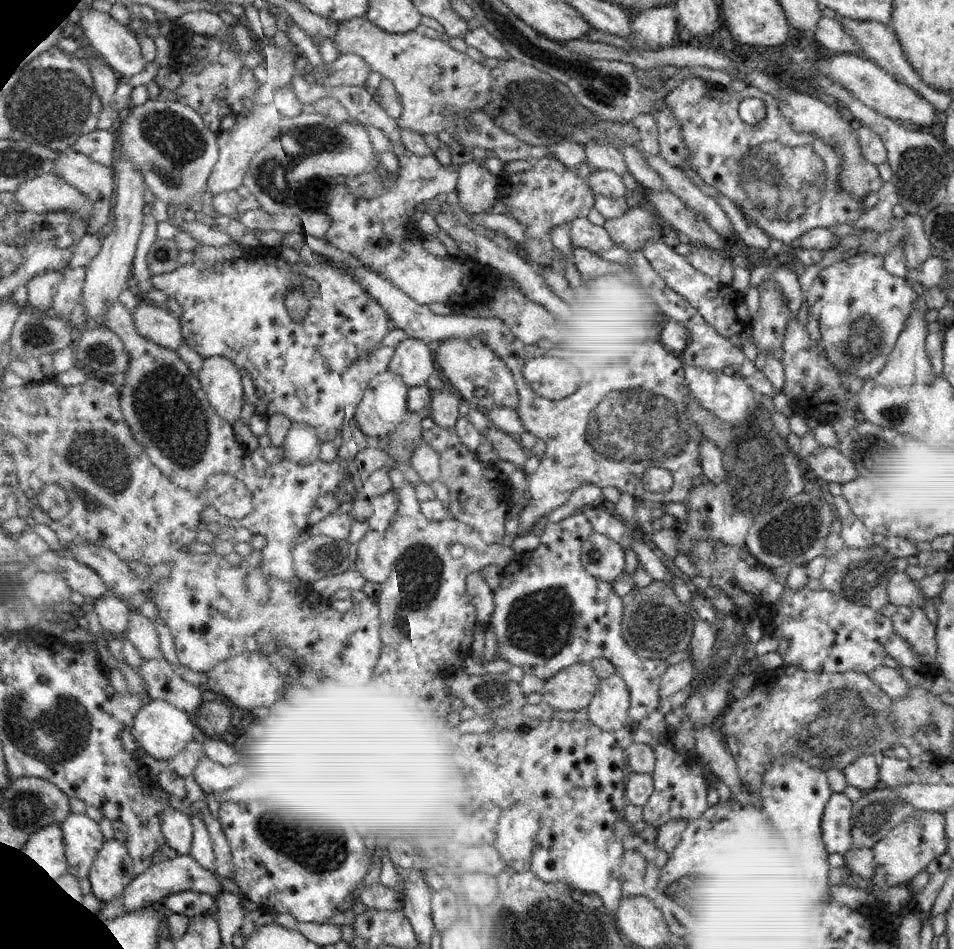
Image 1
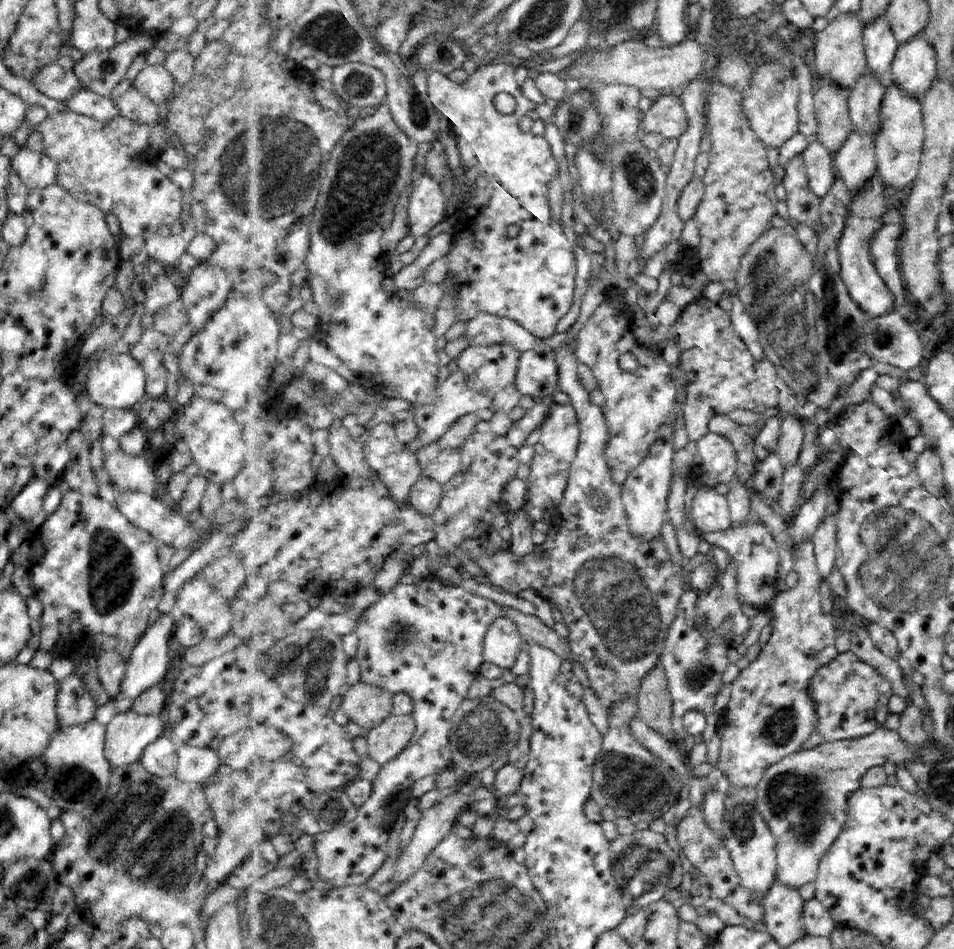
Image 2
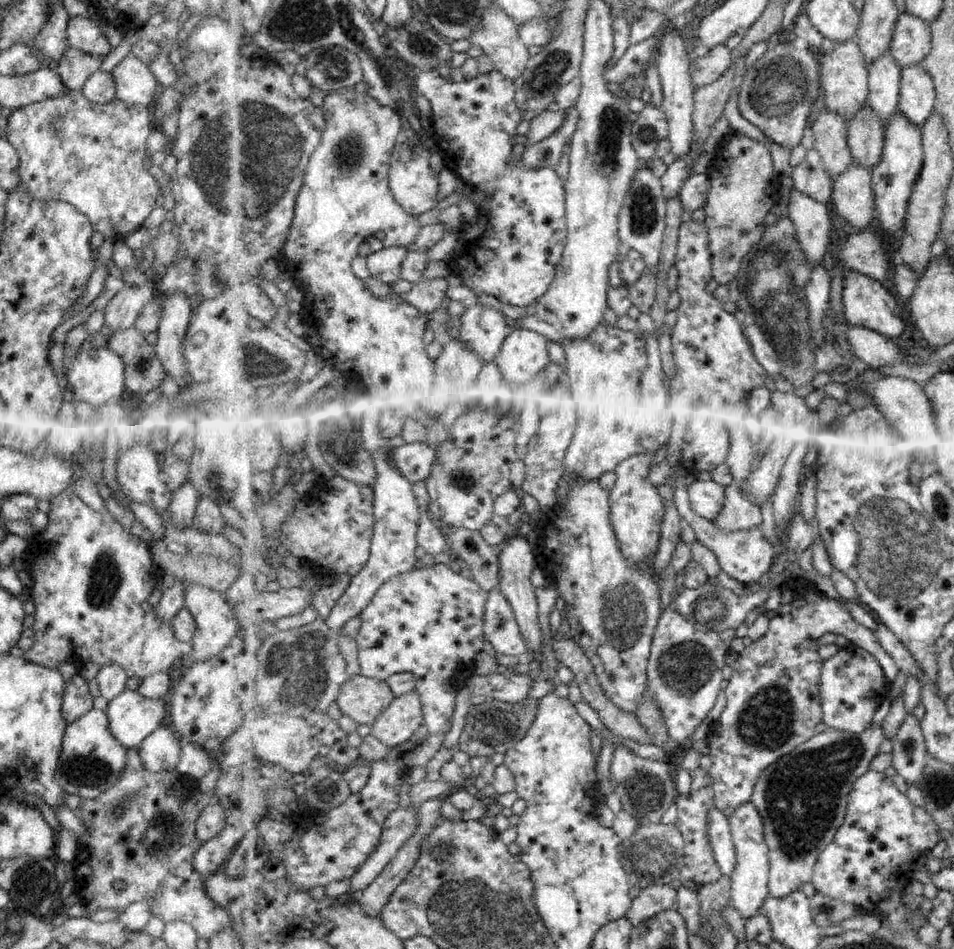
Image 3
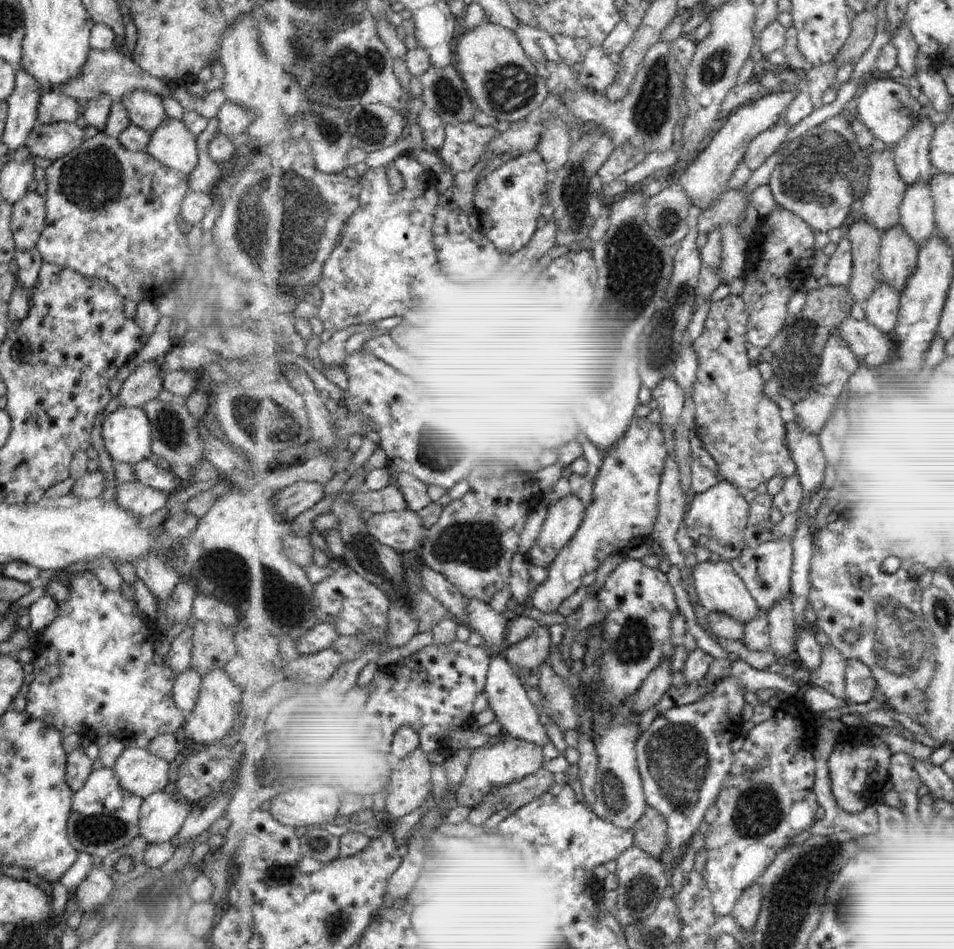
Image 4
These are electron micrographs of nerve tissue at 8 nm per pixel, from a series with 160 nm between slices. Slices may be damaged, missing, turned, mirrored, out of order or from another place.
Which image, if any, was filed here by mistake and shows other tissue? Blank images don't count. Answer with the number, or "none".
none

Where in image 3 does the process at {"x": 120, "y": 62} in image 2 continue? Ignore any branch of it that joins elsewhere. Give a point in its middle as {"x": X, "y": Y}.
{"x": 74, "y": 68}

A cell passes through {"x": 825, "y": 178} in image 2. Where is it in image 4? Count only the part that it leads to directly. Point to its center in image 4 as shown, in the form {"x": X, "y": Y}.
{"x": 841, "y": 265}

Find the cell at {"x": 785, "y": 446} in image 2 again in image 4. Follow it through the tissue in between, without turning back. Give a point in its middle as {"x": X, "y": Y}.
{"x": 767, "y": 572}

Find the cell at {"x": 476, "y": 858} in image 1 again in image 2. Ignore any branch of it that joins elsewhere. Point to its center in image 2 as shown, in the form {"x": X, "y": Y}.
{"x": 195, "y": 765}

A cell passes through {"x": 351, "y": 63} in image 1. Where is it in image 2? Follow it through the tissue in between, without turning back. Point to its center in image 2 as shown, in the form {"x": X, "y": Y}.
{"x": 667, "y": 117}

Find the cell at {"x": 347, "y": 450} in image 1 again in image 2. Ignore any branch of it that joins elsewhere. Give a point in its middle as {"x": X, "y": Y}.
{"x": 485, "y": 330}

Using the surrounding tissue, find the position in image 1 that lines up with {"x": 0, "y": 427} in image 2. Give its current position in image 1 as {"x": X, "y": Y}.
{"x": 136, "y": 844}

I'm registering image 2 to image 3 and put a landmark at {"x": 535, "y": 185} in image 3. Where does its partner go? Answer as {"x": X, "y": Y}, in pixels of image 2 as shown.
{"x": 530, "y": 175}

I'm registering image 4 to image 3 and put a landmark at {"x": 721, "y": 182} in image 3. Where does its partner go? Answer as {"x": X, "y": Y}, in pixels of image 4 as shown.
{"x": 757, "y": 267}

